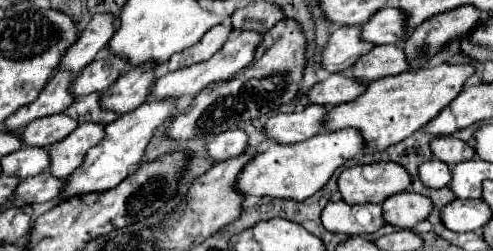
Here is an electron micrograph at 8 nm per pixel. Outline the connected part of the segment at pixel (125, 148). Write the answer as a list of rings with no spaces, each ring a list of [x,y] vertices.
[[[145,100],[137,110],[107,124],[103,140],[97,146],[93,146],[85,154],[83,164],[67,176],[57,200],[61,202],[71,196],[83,196],[89,192],[105,192],[121,184],[139,166],[143,158],[143,150],[151,140],[151,132],[155,132],[155,128],[159,128],[167,118],[173,116],[173,108],[175,108],[175,100]]]

